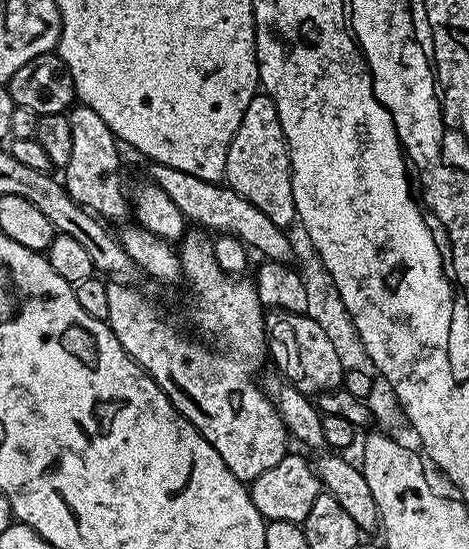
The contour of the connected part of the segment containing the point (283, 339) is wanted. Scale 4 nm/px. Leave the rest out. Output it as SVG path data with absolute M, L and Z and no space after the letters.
M269 310L265 317L265 342L268 355L278 364L286 380L306 394L332 392L342 387L346 370L340 365L334 344L317 322L306 314Z

